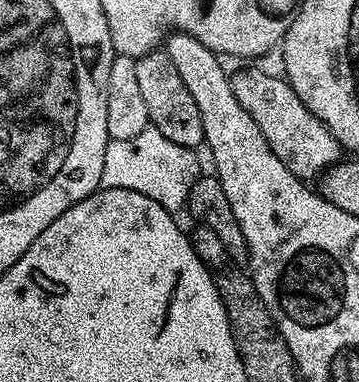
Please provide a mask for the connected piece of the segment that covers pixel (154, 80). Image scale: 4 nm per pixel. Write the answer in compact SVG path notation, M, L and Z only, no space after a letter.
M158 48L147 52L135 62L136 78L147 104L149 121L152 129L163 132L167 140L171 140L180 146L190 148L200 147L205 140L203 132L203 116L199 116L199 107L195 105L195 96L187 92L187 84L183 84L183 76L171 64L171 56L167 56L164 49Z

